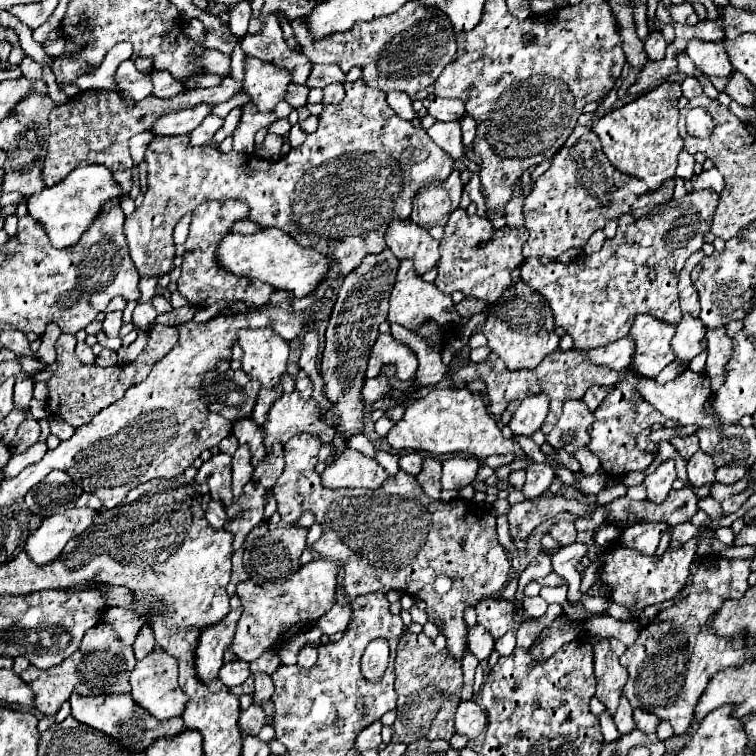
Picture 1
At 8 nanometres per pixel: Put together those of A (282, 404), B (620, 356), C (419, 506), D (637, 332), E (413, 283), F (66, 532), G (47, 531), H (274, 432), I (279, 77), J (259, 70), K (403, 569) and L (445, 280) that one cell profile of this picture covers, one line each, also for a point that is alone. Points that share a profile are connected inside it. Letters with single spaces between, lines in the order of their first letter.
A H
B
C K
D
E
F G
I J
L

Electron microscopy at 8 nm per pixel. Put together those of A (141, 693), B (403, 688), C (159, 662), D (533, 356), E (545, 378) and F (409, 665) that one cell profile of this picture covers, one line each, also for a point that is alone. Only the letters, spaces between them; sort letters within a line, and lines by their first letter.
A C
B F
D
E

